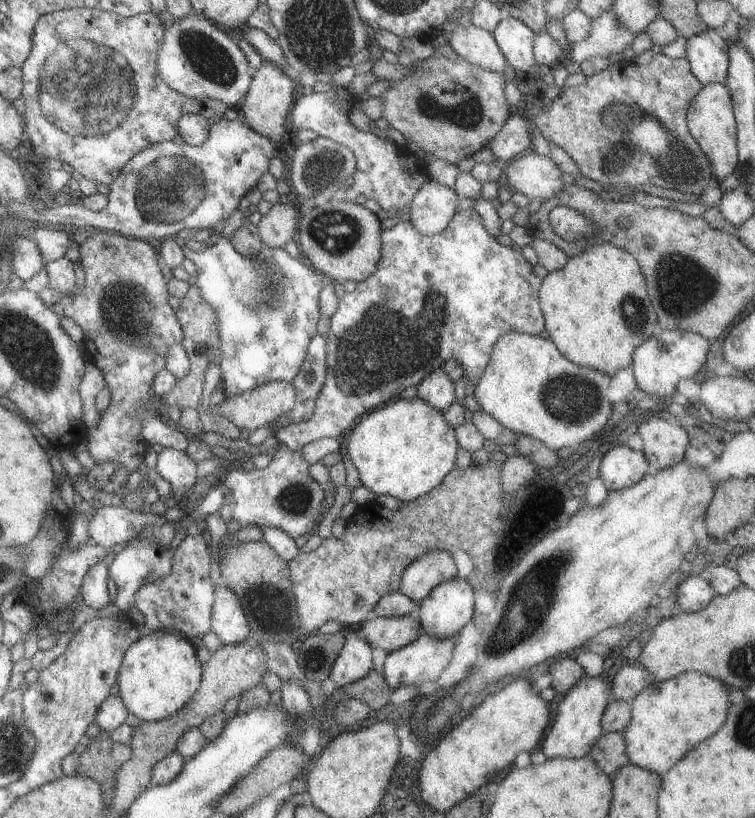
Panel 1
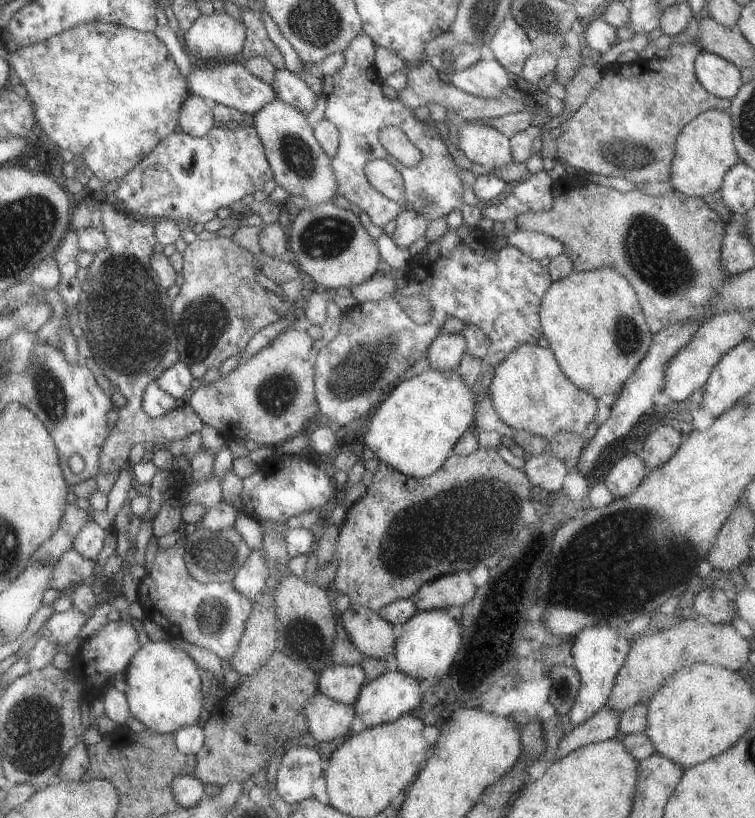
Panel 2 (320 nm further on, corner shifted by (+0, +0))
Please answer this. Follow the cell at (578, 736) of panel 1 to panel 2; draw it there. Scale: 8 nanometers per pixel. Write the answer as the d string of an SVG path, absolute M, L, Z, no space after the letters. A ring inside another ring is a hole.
M597 624L597 626L582 628L574 636L570 655L573 657L574 669L580 676L580 685L567 713L569 724L566 729L581 724L604 706L609 696L609 691L613 686L615 675L621 668L628 650L629 642L618 635L616 628L611 628L607 624Z

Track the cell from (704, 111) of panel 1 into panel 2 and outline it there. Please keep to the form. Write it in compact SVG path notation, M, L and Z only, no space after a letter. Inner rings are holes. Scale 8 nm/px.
M718 106L698 114L681 128L675 137L668 178L673 191L702 199L718 190L725 172L738 161L731 131L732 124L727 109L719 109Z

